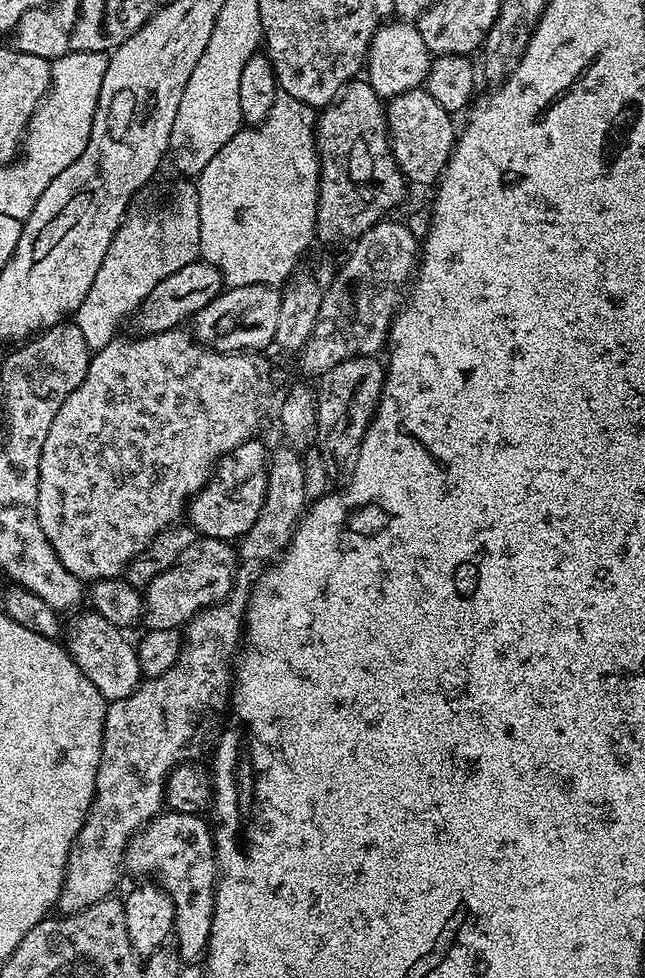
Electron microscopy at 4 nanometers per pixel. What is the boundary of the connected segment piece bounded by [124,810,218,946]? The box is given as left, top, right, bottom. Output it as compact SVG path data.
M161 811L159 816L155 816L133 836L128 851L124 853L127 871L140 876L136 878L151 878L165 888L174 902L177 917L184 918L188 912L188 924L196 931L196 940L200 946L208 942L218 879L217 845L212 844L212 832L204 818L194 813Z

